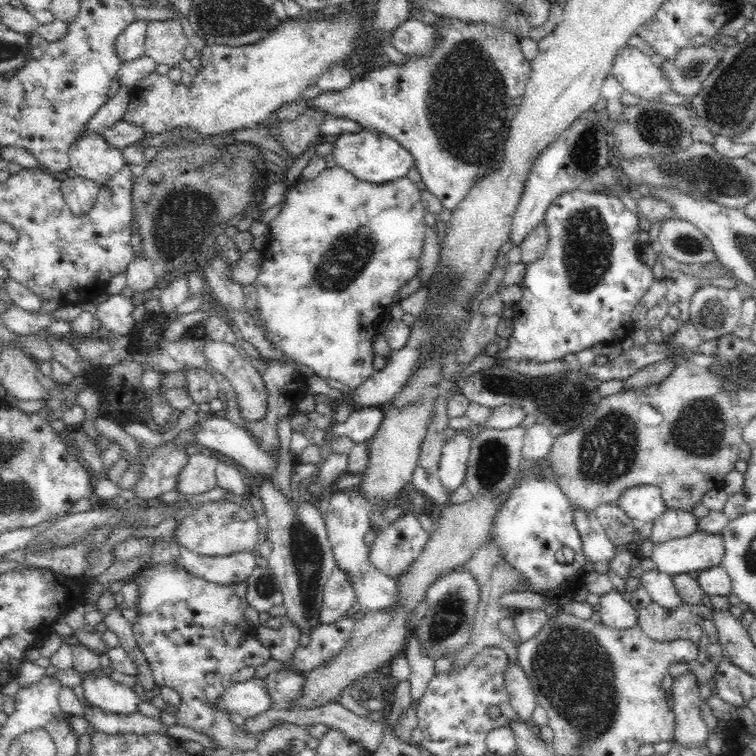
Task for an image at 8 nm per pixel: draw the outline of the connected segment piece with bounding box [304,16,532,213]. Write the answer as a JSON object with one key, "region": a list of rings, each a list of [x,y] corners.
{"region":[[[442,16],[449,25],[444,28],[436,27],[442,35],[442,42],[436,50],[432,50],[428,56],[408,56],[408,64],[404,66],[386,66],[382,70],[372,70],[364,76],[364,80],[360,82],[353,82],[342,92],[321,92],[321,95],[317,98],[307,101],[308,107],[316,107],[324,111],[327,115],[338,116],[340,118],[350,118],[355,122],[358,122],[362,127],[368,131],[376,131],[378,134],[385,134],[392,140],[395,140],[402,148],[406,149],[413,156],[413,166],[416,166],[421,176],[421,181],[426,186],[426,190],[430,194],[434,194],[438,200],[440,200],[444,210],[448,212],[454,212],[457,210],[459,204],[468,196],[468,192],[478,180],[490,176],[492,172],[496,172],[502,164],[502,158],[504,158],[504,148],[506,146],[506,138],[511,131],[511,117],[506,114],[506,109],[513,107],[513,100],[517,96],[522,96],[525,92],[526,85],[528,84],[531,65],[524,58],[522,51],[520,50],[520,43],[515,39],[515,36],[511,32],[505,32],[505,30],[499,30],[499,28],[492,28],[489,24],[482,22],[482,24],[476,24],[470,22],[470,24],[464,24],[455,18],[445,18]]]}

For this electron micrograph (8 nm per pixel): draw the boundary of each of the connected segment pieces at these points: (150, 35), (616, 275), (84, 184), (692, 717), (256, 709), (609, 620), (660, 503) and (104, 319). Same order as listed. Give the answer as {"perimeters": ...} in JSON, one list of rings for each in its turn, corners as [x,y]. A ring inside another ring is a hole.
{"perimeters":[[[[180,18],[163,22],[148,21],[144,54],[155,60],[158,66],[178,66],[184,60],[184,50],[189,44],[182,28]]],[[[572,190],[572,192],[565,192],[548,206],[545,214],[545,223],[548,227],[549,242],[547,244],[546,252],[541,257],[538,257],[534,262],[531,262],[525,268],[524,277],[521,279],[519,285],[522,288],[521,299],[514,304],[514,310],[516,312],[512,326],[514,331],[508,337],[510,342],[509,348],[498,353],[499,358],[503,360],[534,360],[535,362],[550,362],[550,360],[556,360],[558,358],[564,359],[568,354],[577,354],[590,346],[598,344],[598,342],[620,342],[624,340],[633,329],[632,327],[632,312],[636,308],[640,299],[646,294],[646,291],[652,286],[654,277],[652,275],[652,269],[646,265],[640,259],[641,256],[641,244],[638,239],[639,217],[636,217],[630,210],[624,207],[624,204],[619,197],[606,196],[599,192],[586,192]]],[[[64,176],[61,180],[63,199],[76,216],[86,216],[90,212],[96,202],[99,190],[100,186],[95,182],[79,176],[74,178]]],[[[684,674],[673,682],[673,713],[675,725],[673,740],[684,748],[700,748],[704,746],[710,731],[702,715],[700,715],[700,695],[695,678]]],[[[251,677],[228,685],[222,699],[228,712],[249,719],[266,712],[271,707],[272,699],[269,694],[264,677]]],[[[612,590],[602,595],[599,600],[598,620],[606,626],[615,629],[634,628],[638,625],[638,615],[631,606],[631,602],[626,602],[620,591]]],[[[644,484],[626,490],[620,496],[618,505],[638,524],[653,523],[670,509],[662,497],[660,487]]],[[[121,293],[108,295],[104,301],[96,303],[92,308],[101,326],[106,327],[112,335],[116,334],[115,341],[119,341],[123,335],[130,336],[137,328],[132,317],[135,308],[132,298]]]]}

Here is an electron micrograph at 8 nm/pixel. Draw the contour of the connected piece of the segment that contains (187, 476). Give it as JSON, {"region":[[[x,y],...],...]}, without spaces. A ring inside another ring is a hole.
{"region":[[[205,451],[191,456],[190,465],[178,479],[176,488],[185,496],[198,496],[216,488],[216,470],[220,460]]]}

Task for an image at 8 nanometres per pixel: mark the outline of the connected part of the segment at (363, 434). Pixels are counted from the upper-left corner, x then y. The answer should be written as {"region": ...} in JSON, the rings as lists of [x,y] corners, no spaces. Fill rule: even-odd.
{"region":[[[367,407],[352,410],[349,418],[344,423],[333,423],[327,428],[328,439],[347,436],[354,443],[369,440],[378,432],[384,418],[380,407]]]}

